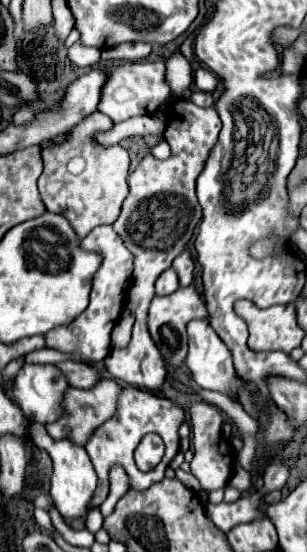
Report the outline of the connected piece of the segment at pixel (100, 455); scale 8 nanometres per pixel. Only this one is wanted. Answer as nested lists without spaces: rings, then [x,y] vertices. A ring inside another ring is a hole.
[[[123,387],[121,393],[119,393],[119,401],[117,401],[117,413],[115,417],[111,417],[109,421],[105,421],[103,425],[99,425],[93,435],[89,437],[85,449],[91,457],[91,463],[95,467],[95,473],[99,477],[97,481],[97,489],[95,489],[95,497],[91,497],[91,505],[89,509],[101,505],[101,501],[107,497],[109,493],[109,471],[113,465],[121,465],[129,477],[129,485],[131,485],[131,491],[143,491],[143,489],[149,489],[153,483],[161,481],[163,475],[165,475],[165,469],[167,465],[171,463],[171,459],[177,455],[179,451],[179,425],[185,421],[185,411],[181,405],[173,403],[171,399],[167,397],[161,397],[161,395],[155,395],[147,389],[139,389],[139,387]],[[147,433],[157,433],[163,443],[165,443],[165,457],[159,461],[159,465],[155,465],[155,469],[147,471],[147,473],[141,473],[133,461],[133,451],[135,447],[139,445],[139,441],[143,439],[143,435]]]

